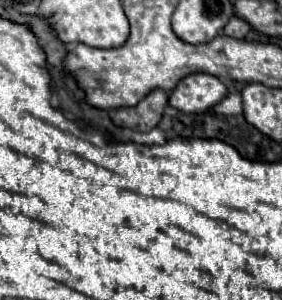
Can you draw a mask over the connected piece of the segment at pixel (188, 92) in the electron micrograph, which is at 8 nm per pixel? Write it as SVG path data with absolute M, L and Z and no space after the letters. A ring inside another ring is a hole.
M190 74L182 78L180 84L170 94L170 106L186 114L202 114L208 108L216 106L228 88L212 74Z

